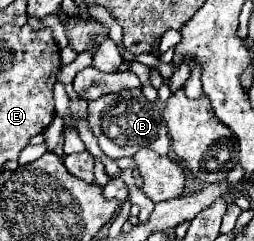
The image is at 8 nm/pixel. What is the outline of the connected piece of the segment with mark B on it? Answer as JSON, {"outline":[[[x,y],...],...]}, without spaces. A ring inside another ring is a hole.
{"outline":[[[139,88],[129,90],[129,94],[105,94],[97,100],[91,100],[87,108],[87,122],[97,136],[101,150],[111,158],[133,156],[133,152],[137,152],[139,148],[151,148],[157,154],[169,152],[171,140],[165,128],[163,108],[157,102],[149,102]]]}

